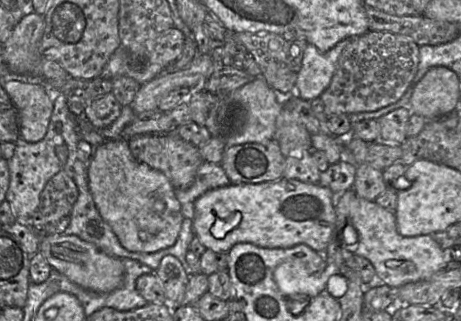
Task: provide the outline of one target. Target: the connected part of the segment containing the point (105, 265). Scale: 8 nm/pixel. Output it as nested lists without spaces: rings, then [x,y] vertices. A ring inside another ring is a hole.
[[[53,234],[41,238],[39,251],[51,267],[65,275],[72,283],[98,293],[107,293],[120,287],[124,279],[122,260],[101,251],[91,242],[76,235]]]

